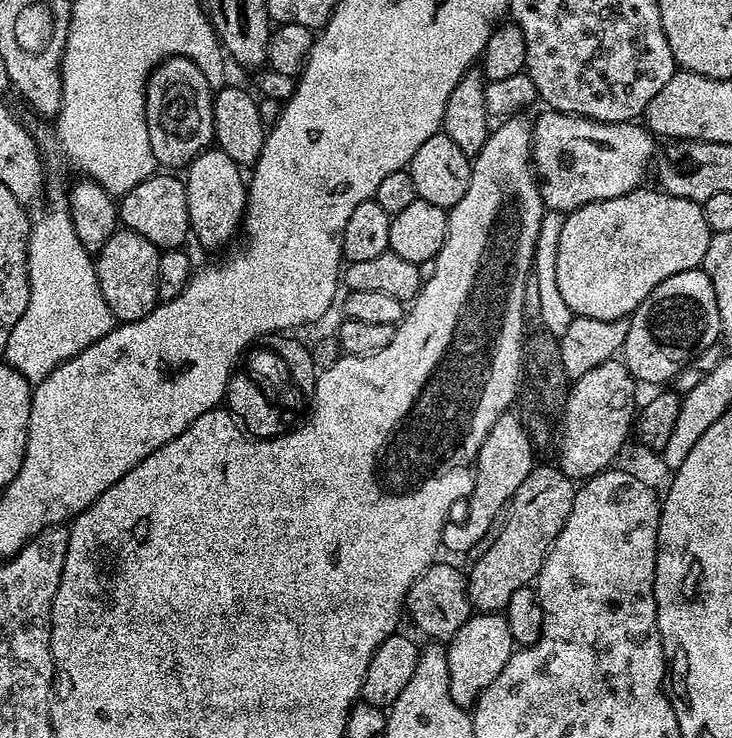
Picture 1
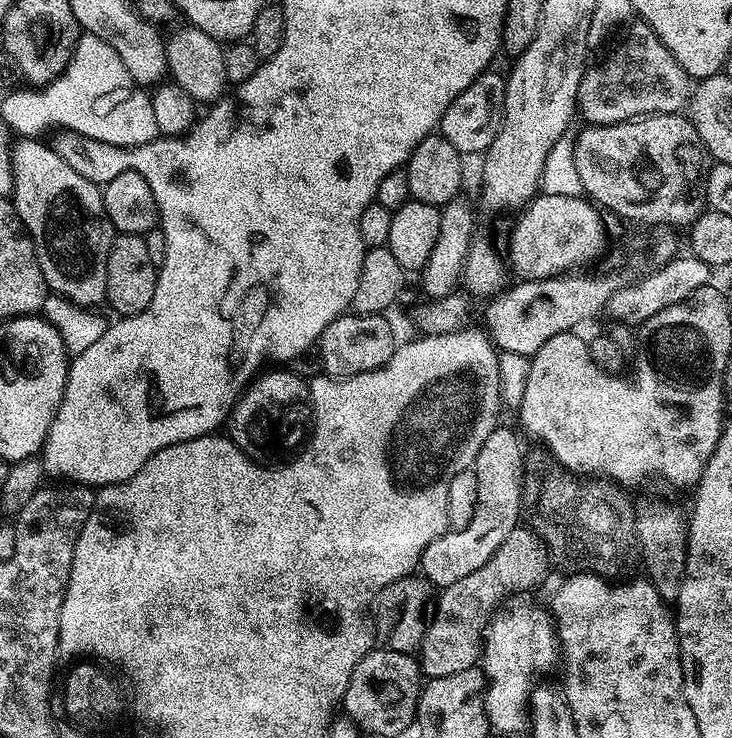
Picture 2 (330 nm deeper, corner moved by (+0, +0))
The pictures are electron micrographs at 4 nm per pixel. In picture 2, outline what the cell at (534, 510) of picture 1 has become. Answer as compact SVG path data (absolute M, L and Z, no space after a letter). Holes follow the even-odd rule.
M527 526L510 530L506 542L498 546L486 566L478 566L474 574L466 574L466 578L439 593L418 649L421 673L428 678L446 678L446 674L477 667L482 656L484 630L494 613L509 598L542 583L547 572L550 572L550 561L539 534Z

